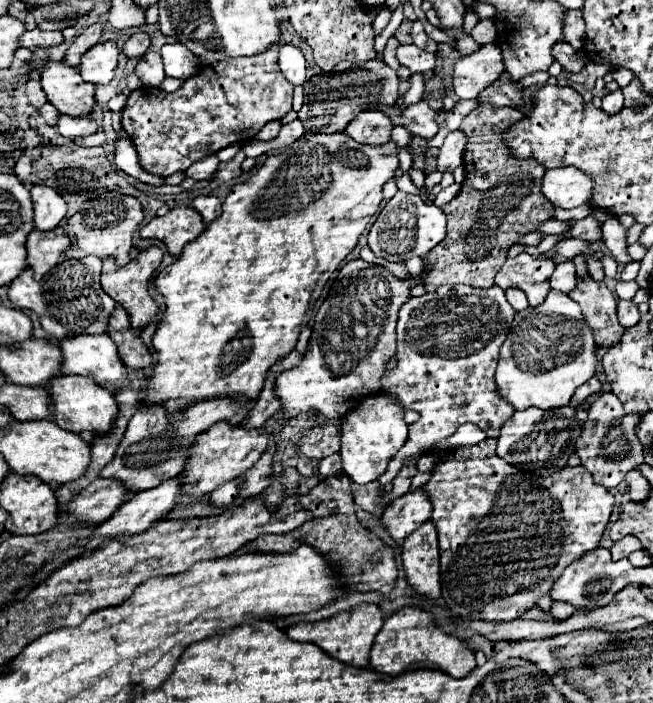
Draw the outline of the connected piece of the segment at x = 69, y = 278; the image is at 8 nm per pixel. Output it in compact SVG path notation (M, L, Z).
M83 257L83 259L65 259L41 281L33 279L33 271L23 271L9 287L9 299L17 309L35 311L41 319L41 327L55 339L75 337L75 335L97 335L107 333L109 317L119 307L99 283L91 285L91 279L101 277L101 259Z

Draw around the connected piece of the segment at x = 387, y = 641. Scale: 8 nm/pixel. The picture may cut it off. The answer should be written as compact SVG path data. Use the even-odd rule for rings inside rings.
M403 607L387 617L377 633L371 647L371 667L387 675L399 675L407 669L443 669L453 677L461 677L477 665L475 653L467 647L467 643L455 635L443 633L429 611L419 607Z

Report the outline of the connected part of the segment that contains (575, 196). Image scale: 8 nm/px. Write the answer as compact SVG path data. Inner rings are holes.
M557 167L545 171L541 189L553 205L573 209L591 203L593 179L577 167Z

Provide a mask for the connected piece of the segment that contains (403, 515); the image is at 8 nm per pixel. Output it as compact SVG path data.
M417 487L415 491L405 493L403 497L395 499L385 511L383 511L383 525L389 529L391 537L395 541L403 541L407 535L411 535L423 521L431 517L431 501L425 487Z

